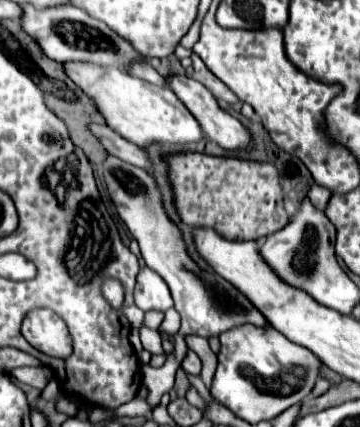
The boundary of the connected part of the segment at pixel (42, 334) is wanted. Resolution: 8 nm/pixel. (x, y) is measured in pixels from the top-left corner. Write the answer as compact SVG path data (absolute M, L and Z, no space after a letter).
M31 310L21 324L21 334L35 350L47 356L67 358L73 352L73 342L65 322L51 310Z

